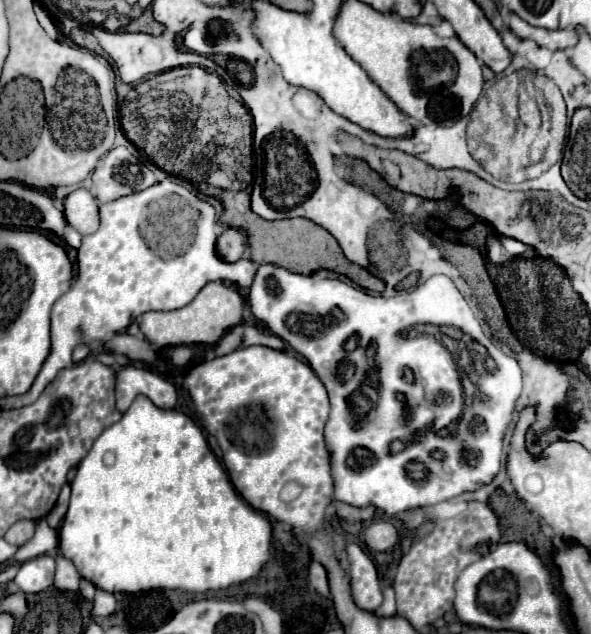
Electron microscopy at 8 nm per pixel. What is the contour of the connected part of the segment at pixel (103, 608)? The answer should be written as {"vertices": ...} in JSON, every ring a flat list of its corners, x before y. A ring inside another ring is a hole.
{"vertices":[[98,589,94,599,94,615,106,617,112,615,114,611,116,611,116,597,112,593,104,593,102,589]]}

